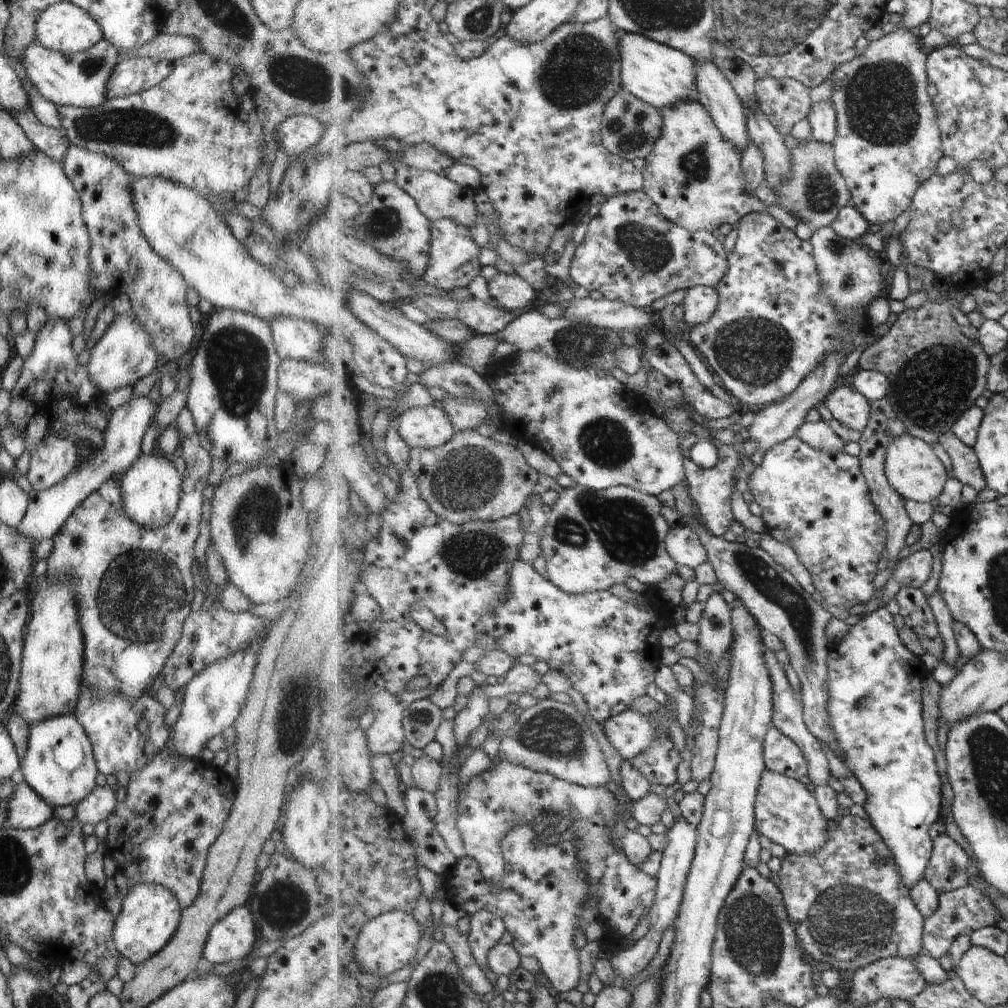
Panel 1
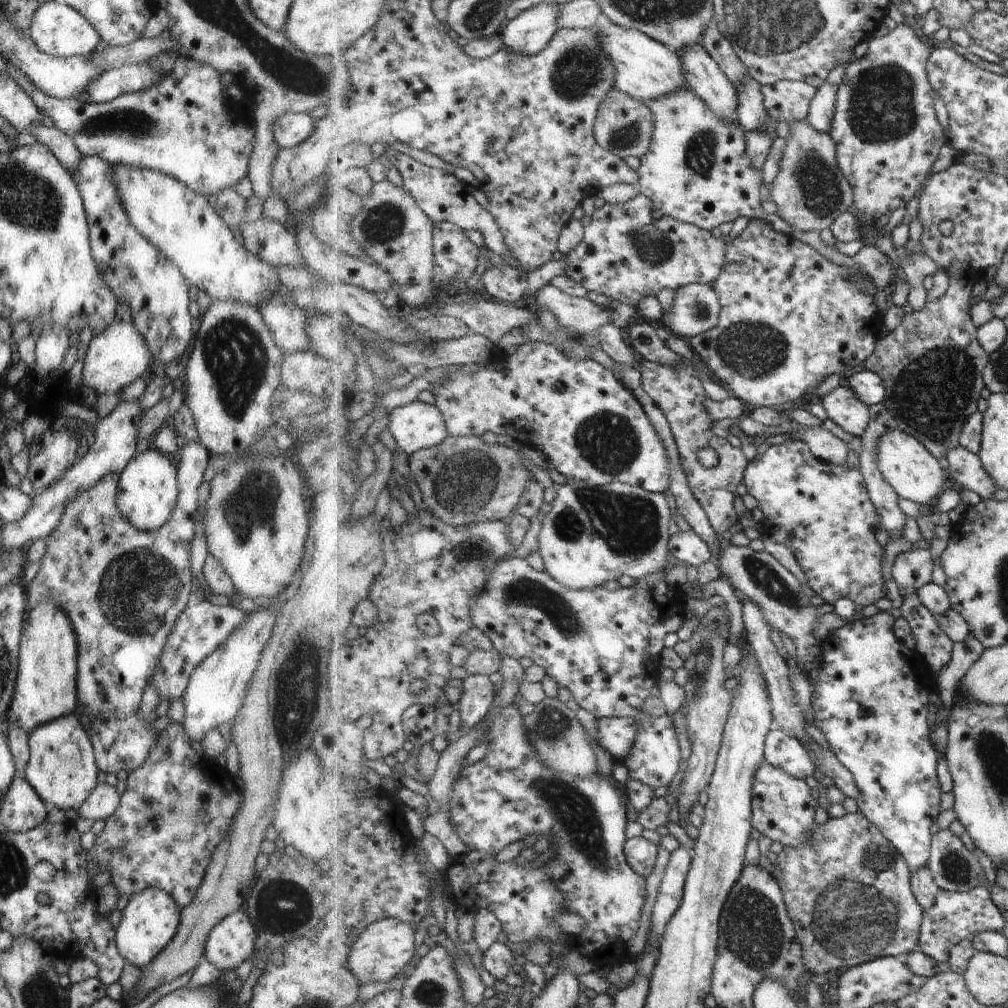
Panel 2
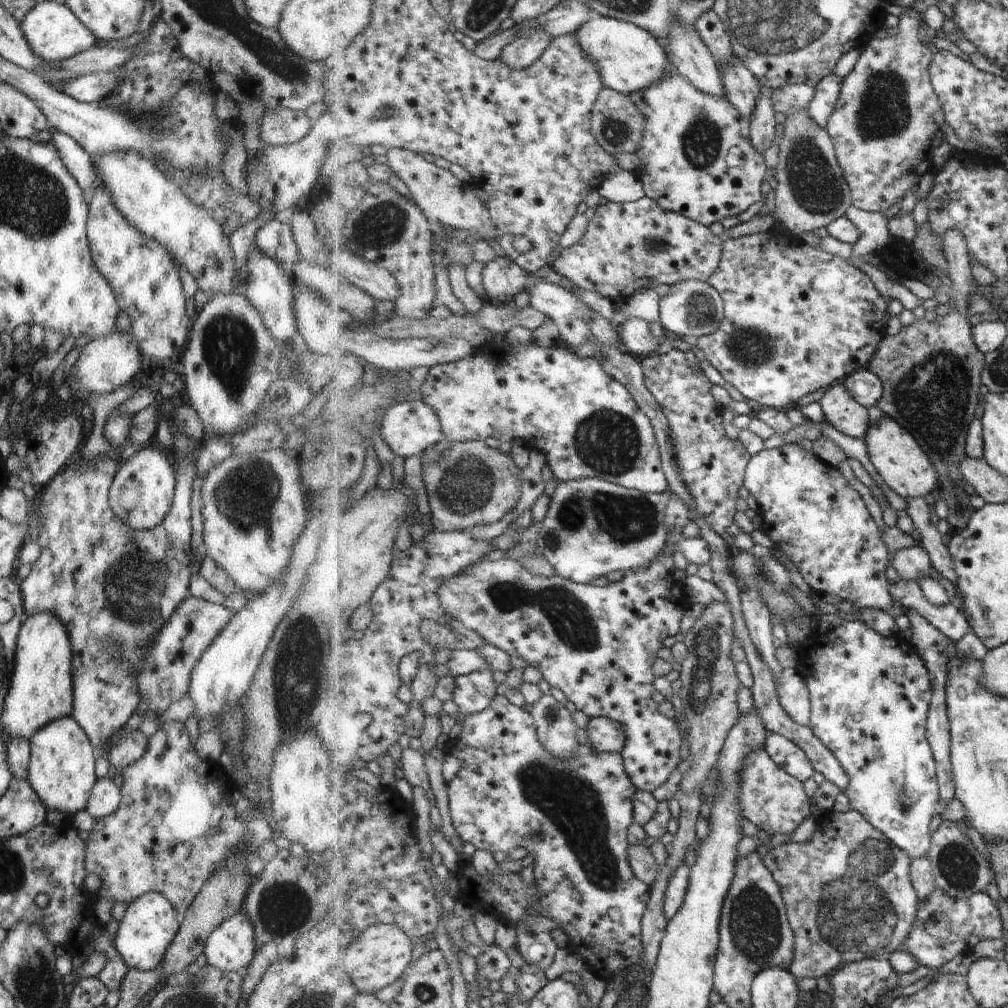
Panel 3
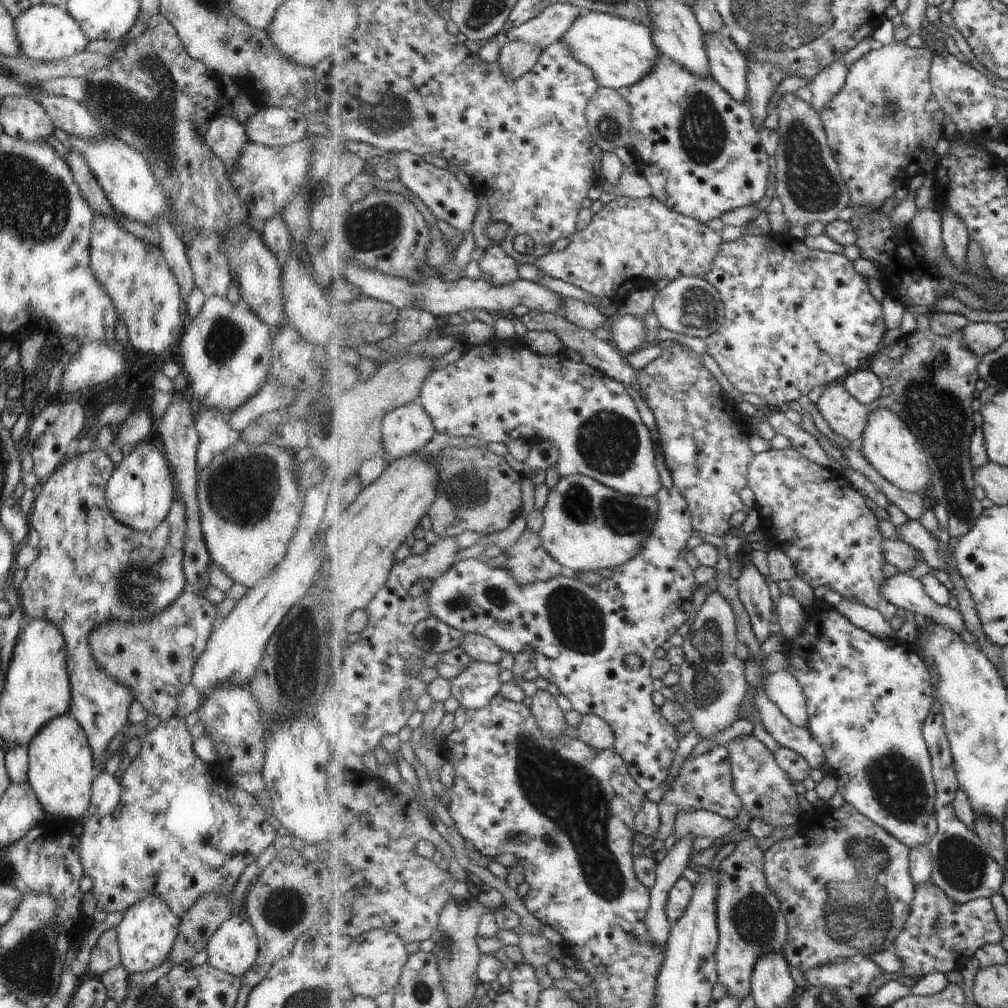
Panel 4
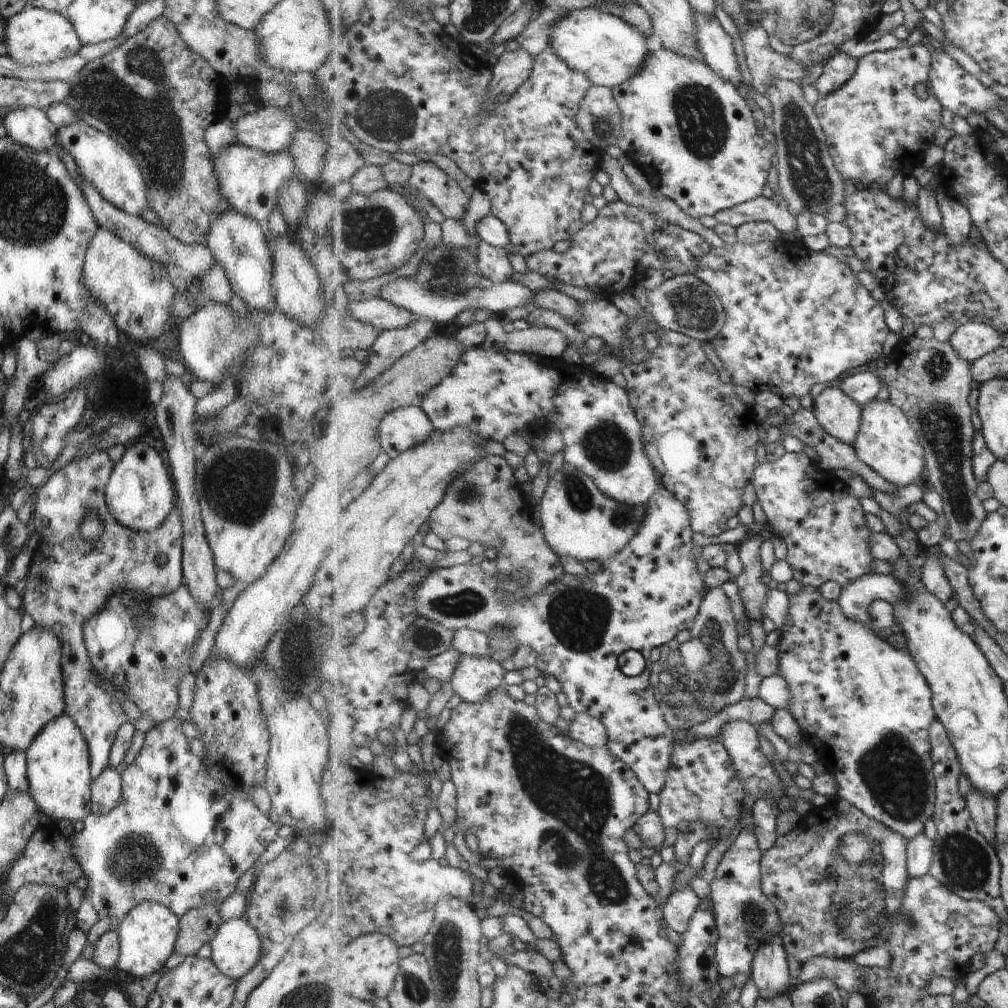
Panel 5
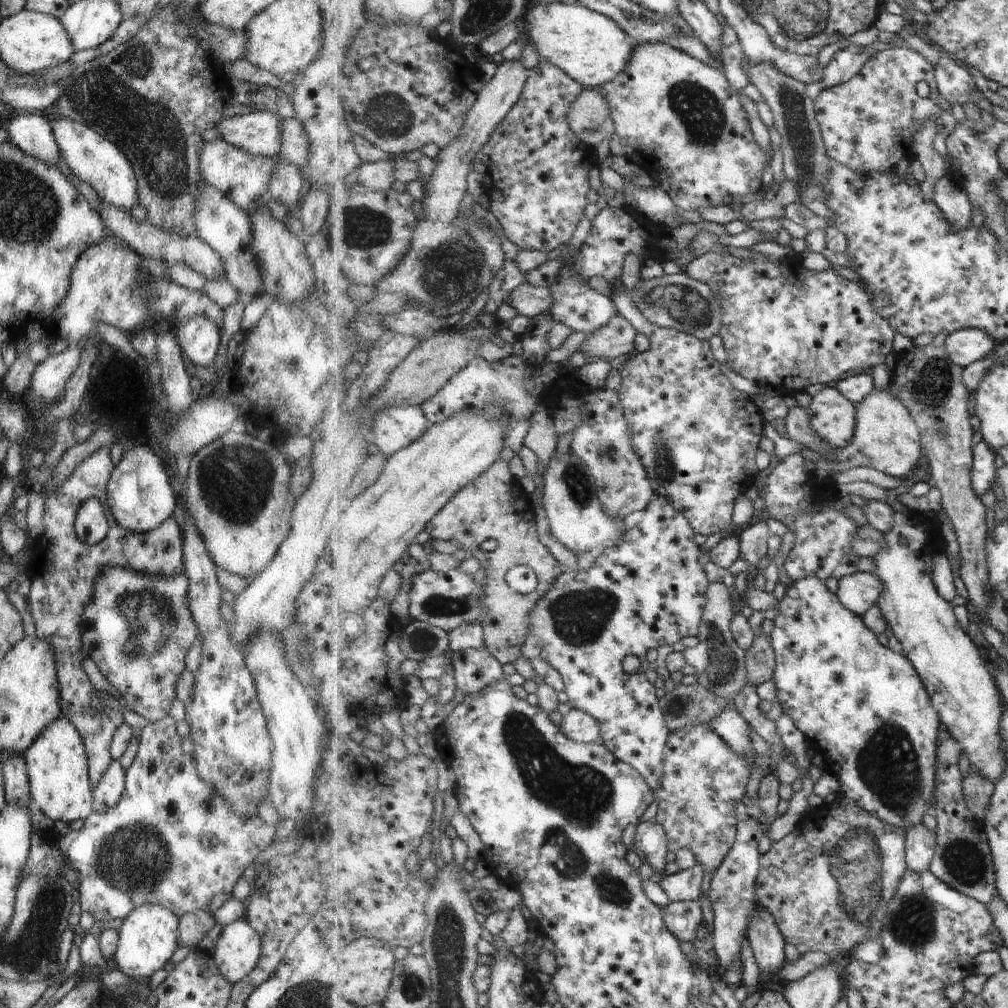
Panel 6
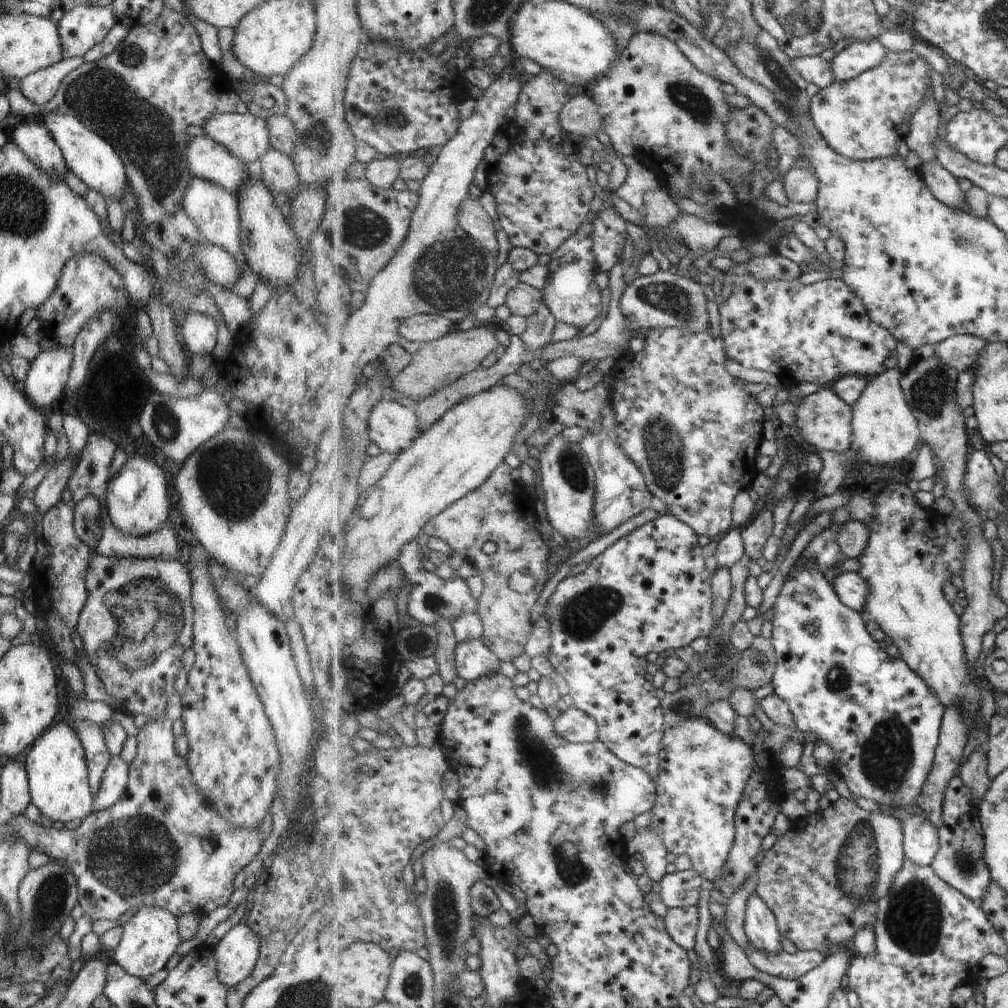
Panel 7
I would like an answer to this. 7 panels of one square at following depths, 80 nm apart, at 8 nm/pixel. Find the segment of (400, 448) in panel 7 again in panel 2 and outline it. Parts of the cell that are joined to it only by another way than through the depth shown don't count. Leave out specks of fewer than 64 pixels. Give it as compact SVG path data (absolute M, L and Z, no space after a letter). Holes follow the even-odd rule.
M414 400L395 407L381 420L409 456L441 444L449 436L442 410L435 404Z

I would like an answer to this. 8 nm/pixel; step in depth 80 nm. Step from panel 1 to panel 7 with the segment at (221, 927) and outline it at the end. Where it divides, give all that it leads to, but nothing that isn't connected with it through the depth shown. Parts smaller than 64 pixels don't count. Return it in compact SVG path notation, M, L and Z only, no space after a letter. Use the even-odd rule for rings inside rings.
M240 920L212 947L216 977L228 988L241 982L253 970L258 955L258 938Z

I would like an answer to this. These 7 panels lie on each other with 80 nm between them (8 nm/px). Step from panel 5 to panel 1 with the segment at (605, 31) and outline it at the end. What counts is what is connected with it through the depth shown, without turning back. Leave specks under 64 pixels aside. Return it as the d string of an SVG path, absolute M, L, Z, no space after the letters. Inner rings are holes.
M613 24L618 35L622 58L623 88L637 98L661 108L671 106L683 99L697 100L695 59L675 47L650 39L647 35L625 32Z

